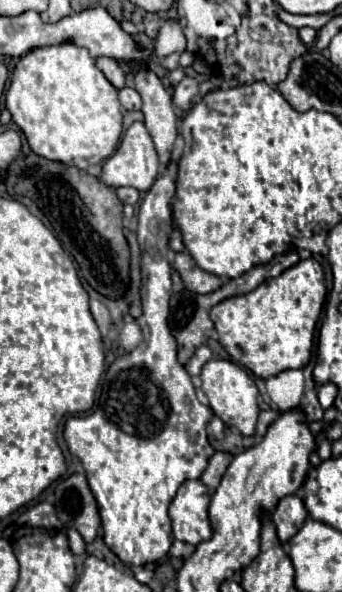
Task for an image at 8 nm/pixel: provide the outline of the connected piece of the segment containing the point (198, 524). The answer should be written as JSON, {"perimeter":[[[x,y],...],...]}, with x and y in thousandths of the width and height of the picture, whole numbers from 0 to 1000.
{"perimeter":[[[541,813],[512,843],[494,853],[494,873],[506,880],[506,904],[535,917],[576,921],[617,910],[617,883],[605,870],[617,836],[605,823],[582,813]]]}

